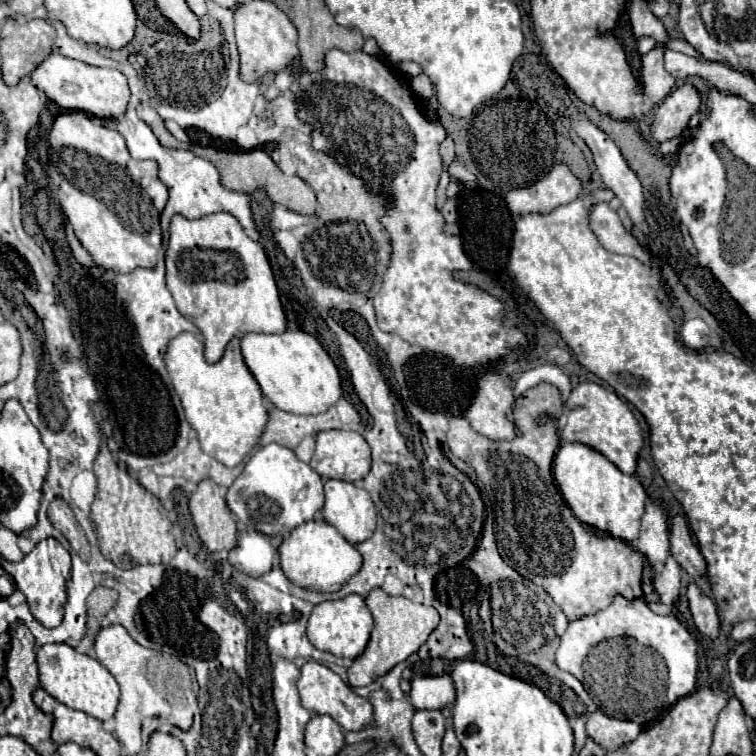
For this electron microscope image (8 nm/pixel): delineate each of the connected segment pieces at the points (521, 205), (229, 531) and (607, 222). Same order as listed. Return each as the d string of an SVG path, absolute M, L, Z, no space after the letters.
M557 162L551 172L527 188L515 188L507 192L505 200L511 214L527 212L551 212L553 208L575 200L581 192L581 180L571 172L565 162Z
M205 478L189 498L191 518L197 534L211 552L231 550L237 542L237 522L231 514L221 488Z
M605 202L595 204L589 214L589 222L591 222L591 230L597 234L599 242L607 250L611 250L615 254L633 256L639 262L653 266L653 258L643 250L643 246L637 242L637 238L625 230L617 212L611 210L609 204L605 204Z

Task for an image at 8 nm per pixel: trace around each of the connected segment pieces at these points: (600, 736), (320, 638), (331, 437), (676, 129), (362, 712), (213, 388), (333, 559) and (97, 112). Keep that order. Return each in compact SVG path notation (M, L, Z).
M595 710L587 718L587 734L599 742L605 750L615 750L631 740L635 740L641 732L641 726L633 720L619 720Z
M349 594L339 600L325 600L325 602L317 604L313 608L309 624L307 624L307 636L309 636L309 642L319 650L331 652L341 658L345 658L345 656L357 658L365 650L371 628L373 628L373 618L369 608L365 606L363 598L359 594Z
M325 430L317 434L317 450L311 468L321 478L359 482L371 470L371 448L363 436L351 430Z
M689 84L675 88L655 110L655 118L651 124L653 142L661 144L669 138L677 138L687 128L689 118L699 110L701 98L697 90Z
M307 662L307 664L303 664L301 666L301 678L299 678L297 686L299 686L301 704L307 710L311 710L313 714L329 714L339 726L343 726L345 730L351 730L351 732L359 732L359 730L375 726L371 702L367 702L367 698L355 694L353 688L349 684L345 684L325 664L319 664L319 662Z
M179 334L169 342L165 364L175 392L181 398L187 422L197 430L201 450L231 468L243 462L259 444L269 414L263 404L263 392L243 360L239 340L233 338L227 344L223 358L209 364L203 356L203 342L195 334Z
M311 520L297 526L279 546L281 570L285 576L303 588L315 588L321 592L335 592L359 570L361 554L337 532L335 526L325 520Z
M49 54L33 72L33 84L47 94L49 100L57 102L65 110L89 112L97 118L119 118L127 110L129 86L127 78L113 68L97 68L79 60L65 58L61 54Z

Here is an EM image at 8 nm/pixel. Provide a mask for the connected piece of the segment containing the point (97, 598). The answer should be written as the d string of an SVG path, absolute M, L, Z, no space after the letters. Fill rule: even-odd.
M97 586L89 594L89 598L87 598L87 632L85 632L83 640L79 642L79 646L75 648L77 652L87 654L93 648L95 636L101 630L101 620L115 604L117 604L117 592L113 588Z

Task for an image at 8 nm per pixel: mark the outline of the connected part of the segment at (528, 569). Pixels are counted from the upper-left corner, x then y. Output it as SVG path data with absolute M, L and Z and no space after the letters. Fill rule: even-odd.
M541 382L521 394L515 402L515 424L521 432L519 438L513 440L491 440L471 428L465 416L449 416L449 430L447 430L447 446L451 452L469 462L477 478L483 482L485 492L491 500L495 512L495 538L499 546L501 558L519 570L519 574L537 586L543 586L551 598L561 606L565 616L581 618L583 614L595 614L597 610L607 608L613 602L615 594L621 594L629 600L641 598L641 576L643 576L643 554L635 552L629 544L619 544L617 538L599 538L599 534L589 532L569 510L565 500L561 498L559 490L555 488L551 476L551 462L559 448L559 428L557 420L563 412L561 392L547 382Z

